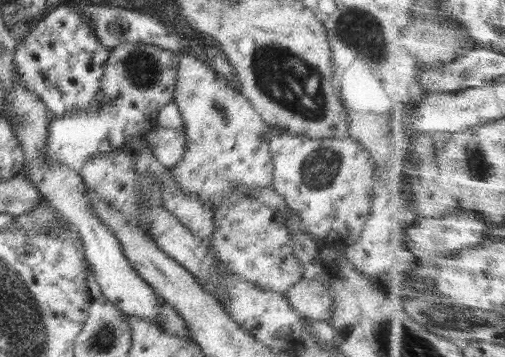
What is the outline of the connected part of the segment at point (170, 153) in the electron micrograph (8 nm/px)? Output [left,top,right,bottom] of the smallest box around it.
[144,124,187,168]

